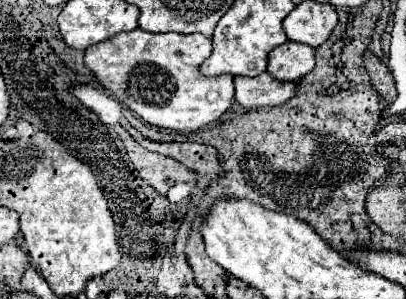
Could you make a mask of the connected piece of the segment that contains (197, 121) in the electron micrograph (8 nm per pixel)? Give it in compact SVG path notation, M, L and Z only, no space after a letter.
M136 27L134 31L116 33L110 39L88 47L84 53L84 65L94 73L100 85L112 93L114 99L118 99L124 107L128 107L138 117L142 117L144 123L154 127L174 129L174 131L198 131L208 123L214 123L216 119L220 119L220 115L230 109L234 99L234 85L230 75L206 77L198 71L200 63L210 53L212 53L212 41L202 33L190 33L190 35L148 33Z

